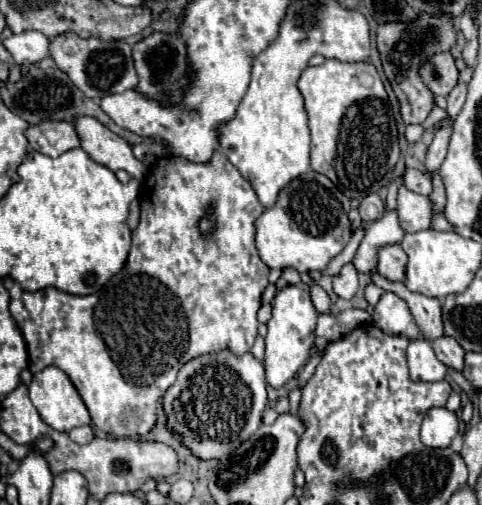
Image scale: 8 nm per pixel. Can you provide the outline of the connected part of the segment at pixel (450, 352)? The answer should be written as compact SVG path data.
M446 335L432 341L432 349L436 351L436 357L448 367L462 371L464 369L464 349L456 343L456 339L448 339Z

